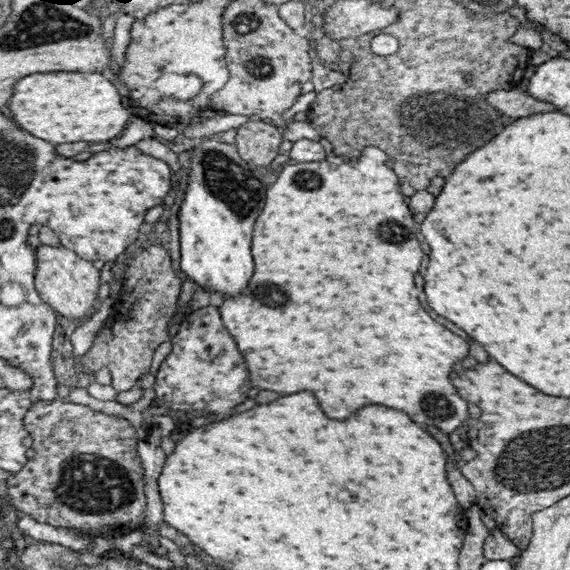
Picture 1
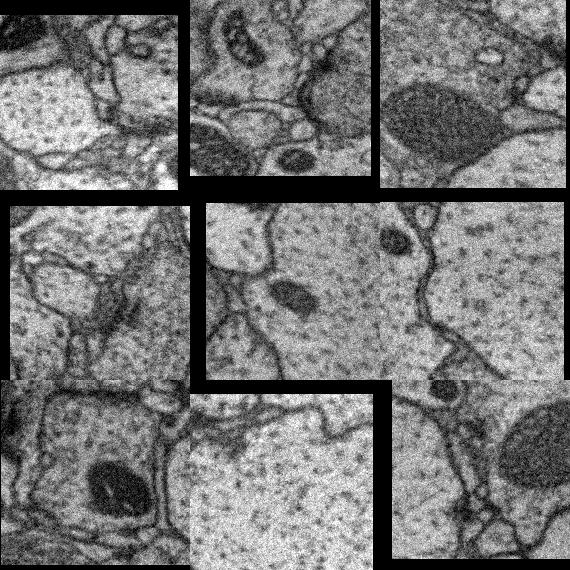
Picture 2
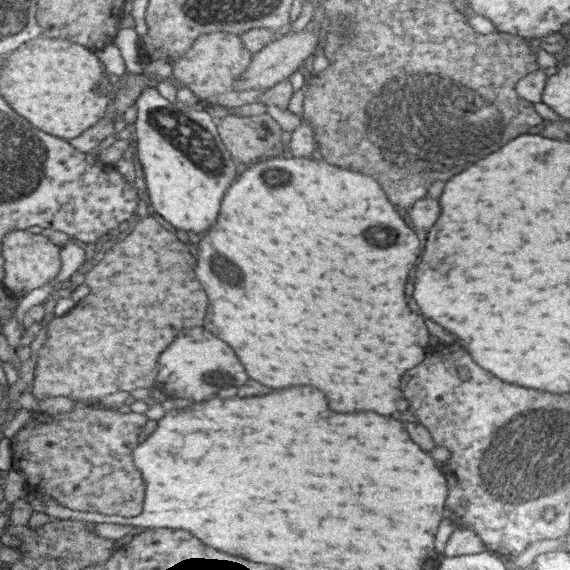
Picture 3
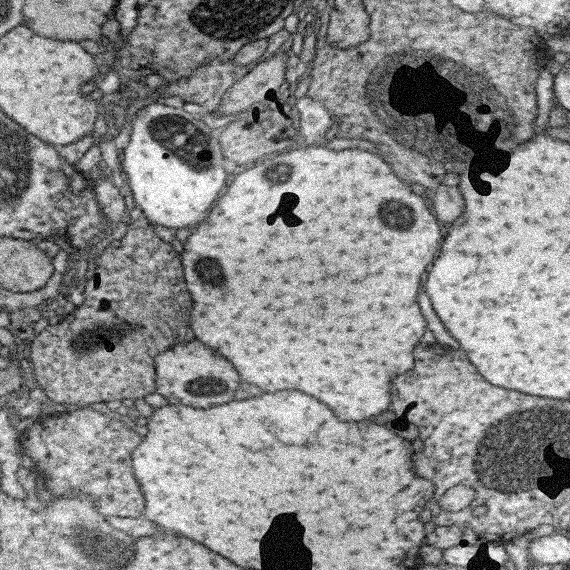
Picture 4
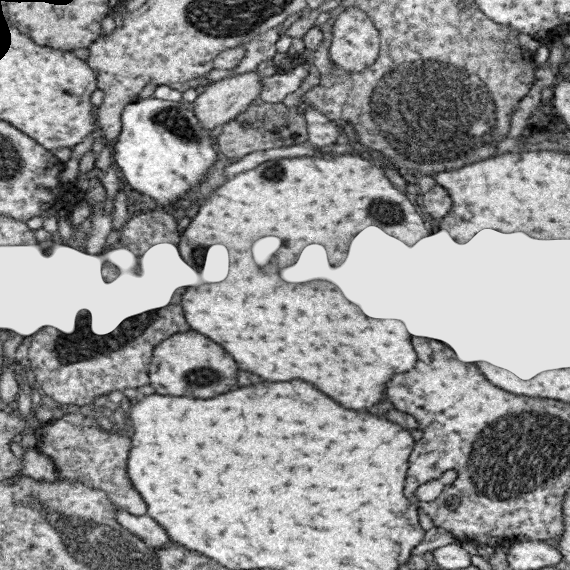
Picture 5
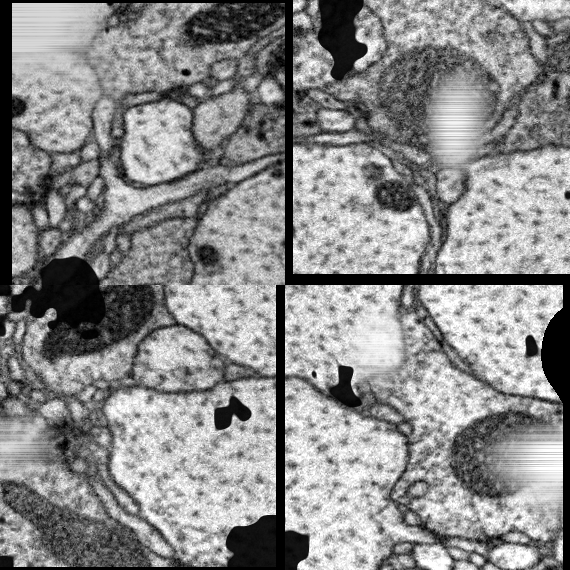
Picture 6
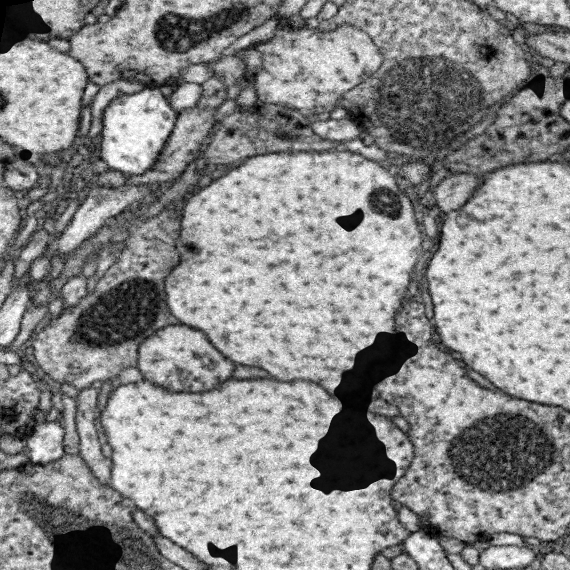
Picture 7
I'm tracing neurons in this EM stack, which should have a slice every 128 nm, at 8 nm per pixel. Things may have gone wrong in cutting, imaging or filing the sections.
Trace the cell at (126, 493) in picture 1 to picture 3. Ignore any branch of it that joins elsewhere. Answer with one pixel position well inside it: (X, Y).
(83, 459)

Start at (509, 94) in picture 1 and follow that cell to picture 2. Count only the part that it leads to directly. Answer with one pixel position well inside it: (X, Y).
(517, 117)

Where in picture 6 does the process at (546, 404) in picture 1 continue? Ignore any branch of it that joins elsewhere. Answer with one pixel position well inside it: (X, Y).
(489, 469)

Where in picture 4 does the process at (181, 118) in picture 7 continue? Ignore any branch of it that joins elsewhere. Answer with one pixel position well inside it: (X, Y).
(258, 83)

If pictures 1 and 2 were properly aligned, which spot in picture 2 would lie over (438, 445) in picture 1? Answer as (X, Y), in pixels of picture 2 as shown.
(451, 433)

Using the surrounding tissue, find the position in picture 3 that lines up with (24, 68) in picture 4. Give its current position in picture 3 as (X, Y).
(32, 76)

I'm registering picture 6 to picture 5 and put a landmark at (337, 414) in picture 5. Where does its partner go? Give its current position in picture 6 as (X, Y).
(330, 413)

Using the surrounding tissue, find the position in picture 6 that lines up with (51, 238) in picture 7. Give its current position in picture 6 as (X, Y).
(63, 241)

